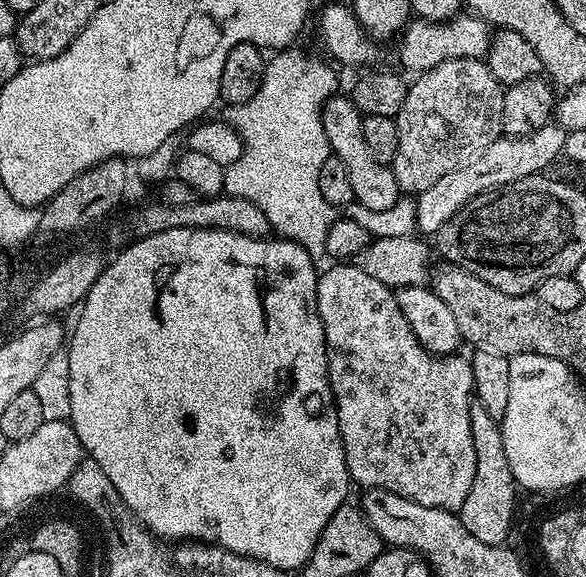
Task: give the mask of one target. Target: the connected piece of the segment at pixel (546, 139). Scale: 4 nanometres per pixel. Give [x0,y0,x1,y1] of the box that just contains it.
[417,121,566,236]

